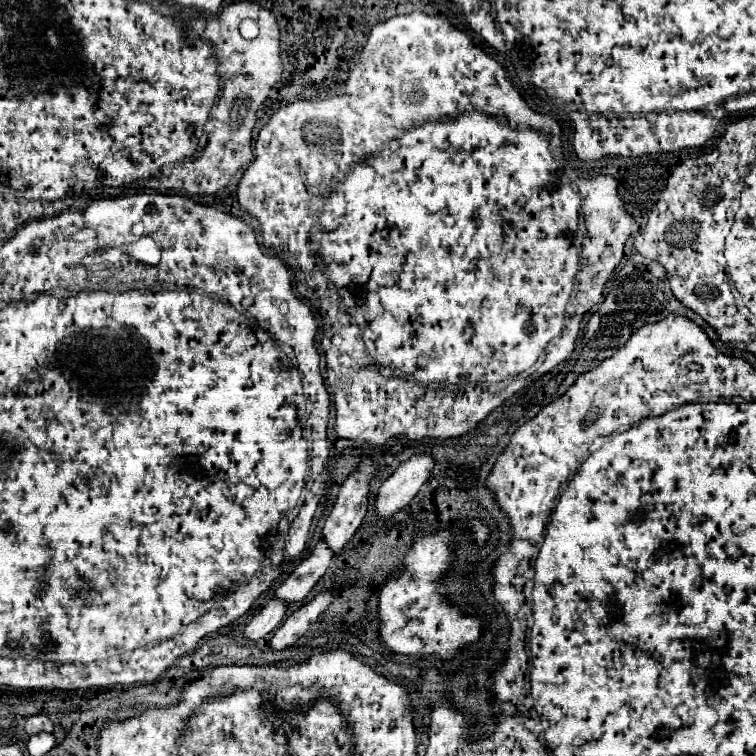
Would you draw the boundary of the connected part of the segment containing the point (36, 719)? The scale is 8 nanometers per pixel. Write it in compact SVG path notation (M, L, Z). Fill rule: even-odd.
M36 714L36 716L30 716L26 720L26 732L32 736L32 734L38 734L38 732L52 732L52 722L48 720L48 716L44 714Z

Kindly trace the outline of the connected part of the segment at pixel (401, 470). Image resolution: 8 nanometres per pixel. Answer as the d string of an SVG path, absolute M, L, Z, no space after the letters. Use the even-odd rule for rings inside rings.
M416 454L400 464L390 478L386 478L374 498L374 512L380 520L390 520L396 512L406 508L418 494L420 486L428 480L434 468L434 458Z

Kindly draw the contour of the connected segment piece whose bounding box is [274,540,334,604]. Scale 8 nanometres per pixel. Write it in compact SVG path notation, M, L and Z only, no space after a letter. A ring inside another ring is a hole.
M324 540L318 542L312 554L306 560L302 560L296 566L296 570L278 586L274 596L284 604L302 602L308 596L308 592L318 584L318 580L326 574L332 556L334 554L328 548L328 544Z

